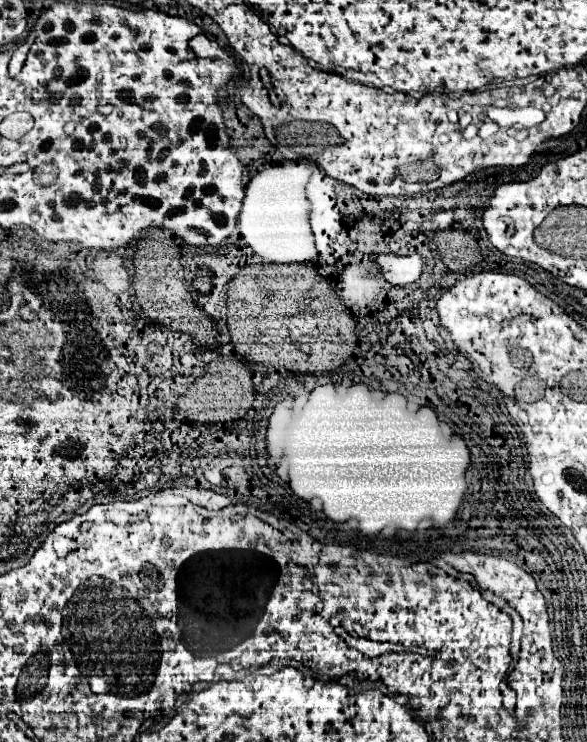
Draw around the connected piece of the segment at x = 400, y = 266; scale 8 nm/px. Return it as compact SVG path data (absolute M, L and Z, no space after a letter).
M378 255L376 259L382 275L386 277L388 283L404 287L404 285L412 285L414 281L420 279L426 261L422 255L408 255L408 257L400 257L400 255Z

